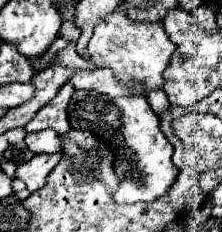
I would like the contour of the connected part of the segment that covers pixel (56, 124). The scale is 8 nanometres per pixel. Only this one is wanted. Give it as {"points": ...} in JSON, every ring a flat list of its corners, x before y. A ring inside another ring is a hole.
{"points":[[66,82,60,88,60,92,32,118,32,122,28,122,26,132,40,132,40,130,46,130,46,128,54,128,58,134,66,134,70,130,66,106,68,106,74,92,76,92,74,84]]}

